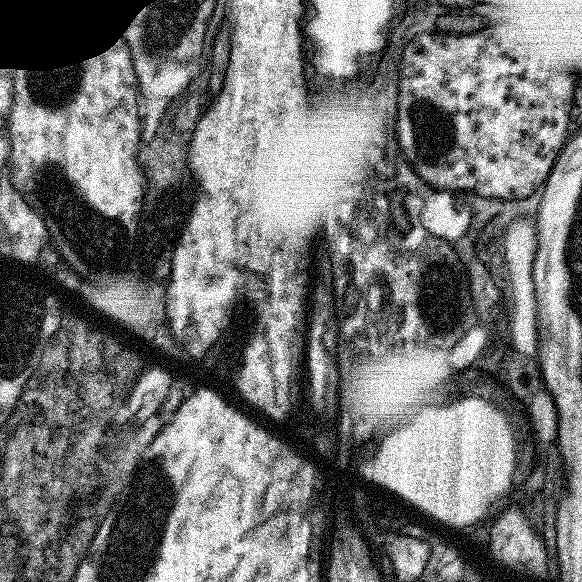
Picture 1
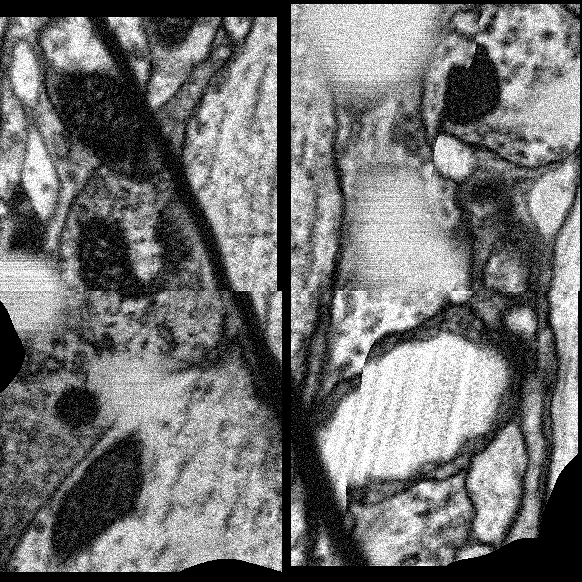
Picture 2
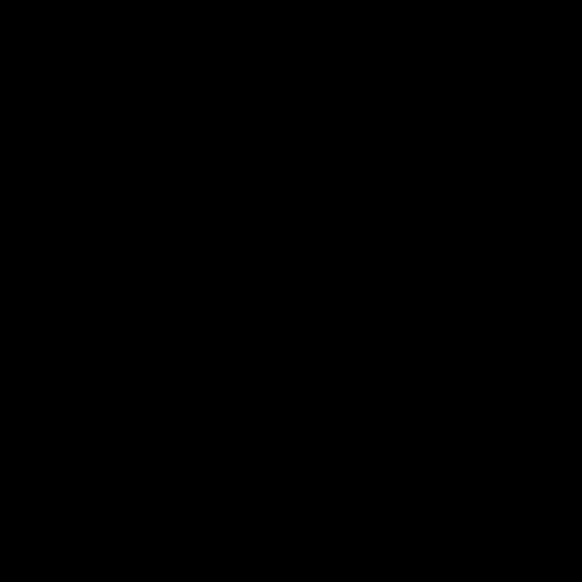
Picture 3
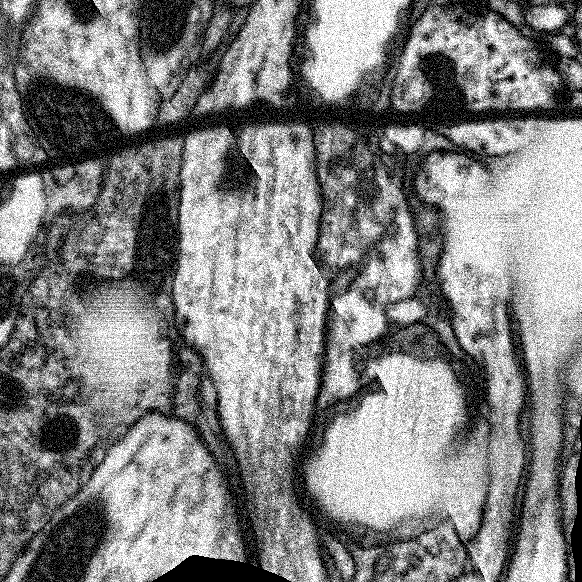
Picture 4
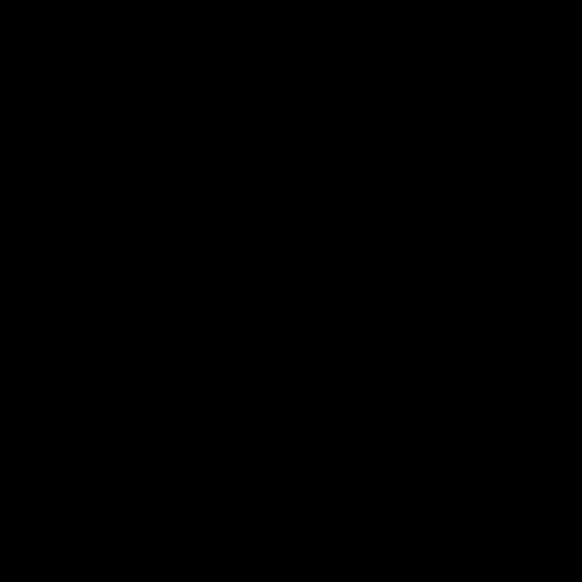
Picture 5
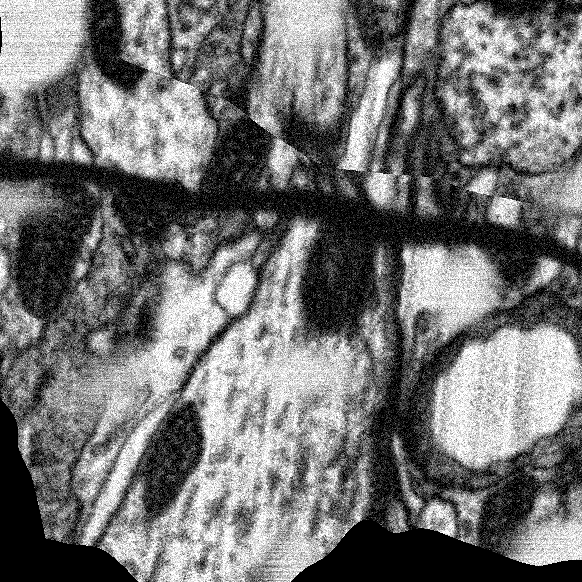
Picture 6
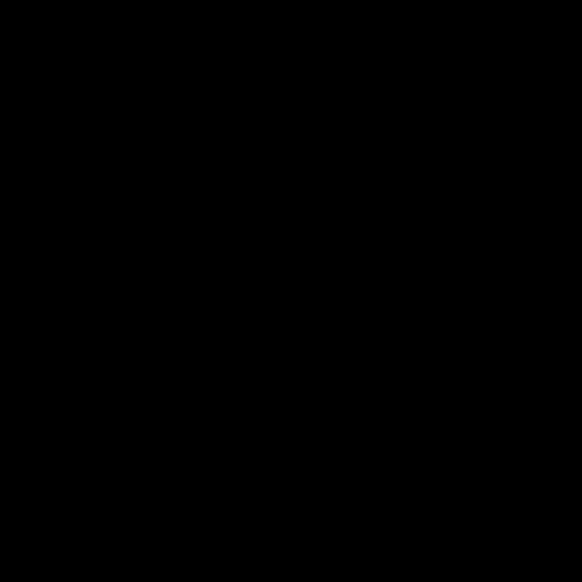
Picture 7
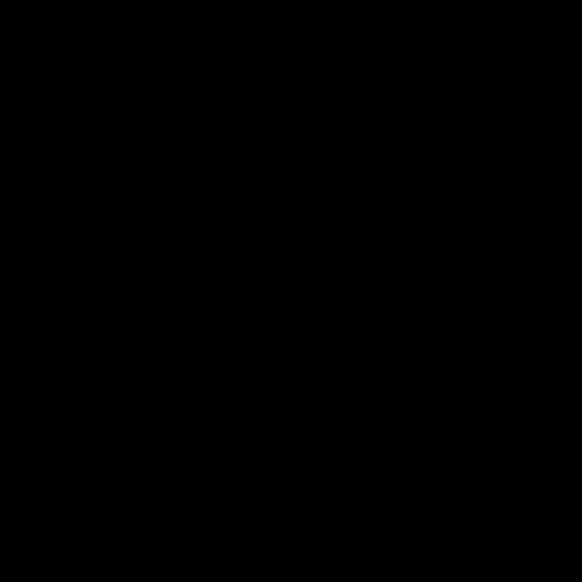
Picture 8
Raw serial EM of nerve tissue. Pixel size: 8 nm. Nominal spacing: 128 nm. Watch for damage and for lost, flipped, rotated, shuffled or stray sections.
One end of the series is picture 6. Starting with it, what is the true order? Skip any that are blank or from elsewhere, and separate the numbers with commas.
6, 1, 2, 4

